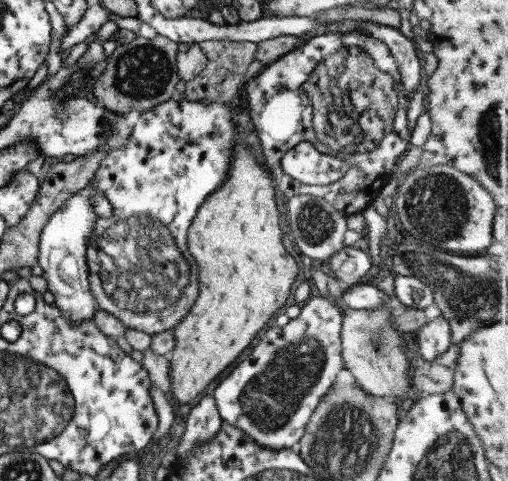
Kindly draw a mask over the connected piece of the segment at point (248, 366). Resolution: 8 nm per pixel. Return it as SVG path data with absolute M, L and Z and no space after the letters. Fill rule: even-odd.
M358 283L354 284L354 286L350 286L350 288L343 288L338 301L328 300L328 298L313 293L310 298L300 305L300 312L296 318L289 319L288 323L282 327L272 326L268 328L267 331L264 331L262 338L258 344L252 348L252 351L248 353L248 356L246 356L245 359L242 359L242 361L240 361L240 363L238 363L238 365L236 365L228 375L217 384L214 391L212 391L212 395L221 420L224 421L225 424L240 429L248 440L254 442L255 445L260 448L266 450L294 449L304 433L305 425L307 424L311 413L314 411L316 404L318 404L320 398L324 397L324 393L326 393L328 388L330 388L332 383L334 383L336 373L343 368L343 361L341 358L341 339L339 336L342 321L342 309L368 309L374 308L374 306L380 306L380 304L384 304L384 302L386 302L386 305L384 306L390 306L392 309L397 309L398 306L401 308L401 311L404 309L401 304L398 304L394 295L392 295L392 297L384 297L384 293L380 291L378 286L372 286L371 284Z

